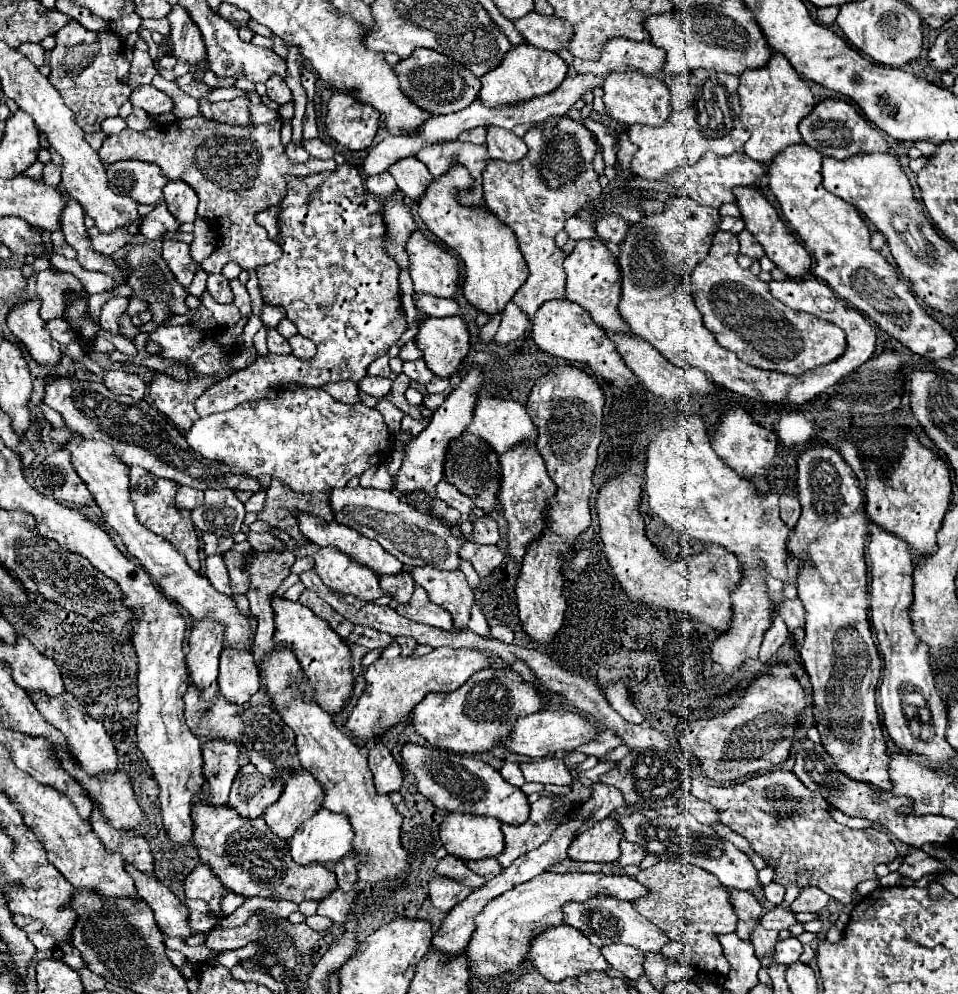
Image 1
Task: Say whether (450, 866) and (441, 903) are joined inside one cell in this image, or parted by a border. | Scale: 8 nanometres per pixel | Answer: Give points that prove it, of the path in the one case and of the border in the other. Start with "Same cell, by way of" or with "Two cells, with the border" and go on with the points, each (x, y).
Two cells, with the border (435, 874), (450, 877), (451, 880), (454, 880), (456, 881), (456, 883), (466, 886), (471, 890)

